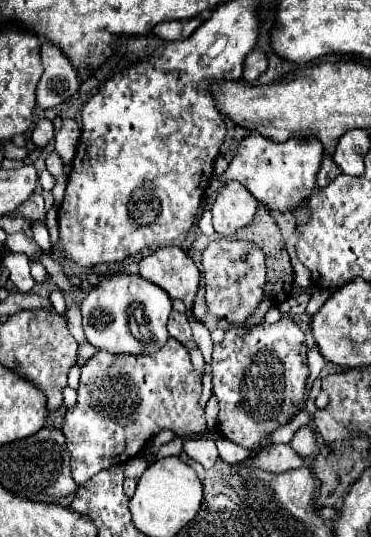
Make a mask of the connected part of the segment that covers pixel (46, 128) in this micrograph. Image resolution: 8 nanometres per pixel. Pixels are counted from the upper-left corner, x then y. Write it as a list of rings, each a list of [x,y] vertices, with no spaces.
[[[42,117],[42,119],[36,123],[34,131],[32,131],[32,141],[34,141],[34,145],[44,147],[52,137],[54,137],[54,125],[52,125],[50,119],[44,119],[44,117]]]

